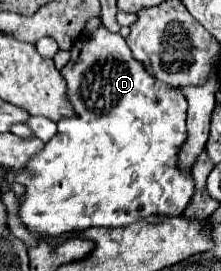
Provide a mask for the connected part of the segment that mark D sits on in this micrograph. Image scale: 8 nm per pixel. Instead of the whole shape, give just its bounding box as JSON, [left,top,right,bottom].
[16,16,194,236]

